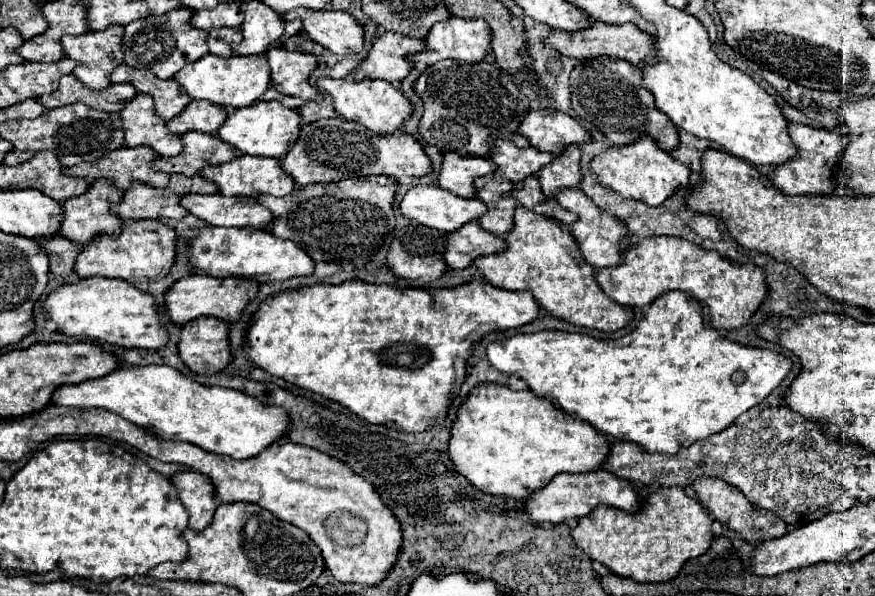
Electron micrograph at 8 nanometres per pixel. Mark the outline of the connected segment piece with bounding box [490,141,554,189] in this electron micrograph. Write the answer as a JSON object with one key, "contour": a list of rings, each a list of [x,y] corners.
{"contour":[[[500,141],[500,147],[492,147],[490,159],[496,163],[494,179],[508,179],[520,189],[524,177],[536,175],[538,169],[554,159],[552,153],[536,151],[534,147],[516,147],[510,141]]]}

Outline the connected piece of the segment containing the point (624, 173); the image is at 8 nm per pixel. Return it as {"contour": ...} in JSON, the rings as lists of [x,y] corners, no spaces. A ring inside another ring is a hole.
{"contour":[[[642,135],[638,141],[624,147],[606,147],[592,159],[592,171],[596,171],[596,179],[600,179],[604,187],[608,185],[622,197],[638,199],[648,205],[660,205],[678,187],[686,187],[690,177],[690,169],[684,163],[674,161],[666,151],[658,149],[654,139],[648,135]]]}

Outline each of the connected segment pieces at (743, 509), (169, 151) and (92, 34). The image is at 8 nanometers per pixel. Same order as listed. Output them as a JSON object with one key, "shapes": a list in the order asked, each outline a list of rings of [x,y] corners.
{"shapes":[[[[702,475],[698,479],[692,481],[692,487],[694,487],[694,493],[700,501],[700,505],[716,519],[720,521],[722,525],[726,525],[728,529],[736,531],[740,537],[744,537],[746,541],[752,541],[752,543],[762,543],[762,541],[768,541],[768,539],[776,539],[776,537],[782,537],[786,533],[786,523],[776,517],[772,511],[768,509],[760,509],[756,507],[754,503],[750,503],[736,487],[724,483],[722,479],[716,479],[716,477],[708,477],[708,475]]],[[[138,93],[120,111],[124,127],[124,147],[146,145],[162,157],[172,157],[182,151],[180,137],[166,129],[164,119],[154,113],[152,97]]],[[[108,27],[104,31],[88,31],[84,35],[64,35],[64,53],[66,57],[78,61],[78,67],[72,71],[84,85],[90,89],[104,89],[110,85],[110,73],[122,63],[122,27]]]]}

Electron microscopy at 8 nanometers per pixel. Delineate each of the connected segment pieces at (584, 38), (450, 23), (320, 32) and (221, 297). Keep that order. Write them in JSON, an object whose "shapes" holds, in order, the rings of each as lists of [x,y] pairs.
{"shapes":[[[[590,21],[590,27],[580,29],[580,31],[550,31],[548,39],[544,39],[546,47],[552,47],[560,51],[566,57],[574,59],[588,59],[588,57],[618,57],[624,61],[630,61],[632,65],[650,61],[654,55],[654,43],[652,37],[644,31],[640,31],[634,23],[624,23],[624,25],[604,25],[598,21]]],[[[450,17],[442,23],[436,23],[432,27],[432,31],[428,31],[426,39],[426,49],[420,53],[412,53],[408,55],[408,61],[418,65],[432,65],[436,61],[442,59],[458,59],[458,61],[468,61],[468,63],[476,63],[482,61],[484,55],[490,51],[490,29],[486,25],[484,19],[462,19],[462,17]]],[[[296,9],[282,15],[284,21],[300,19],[302,31],[322,47],[332,53],[346,55],[358,53],[364,47],[364,31],[356,19],[344,11],[314,11],[314,9]]],[[[194,273],[194,275],[182,277],[180,281],[176,281],[164,293],[166,313],[176,325],[184,325],[184,323],[188,323],[196,317],[204,317],[204,315],[206,317],[210,315],[210,317],[222,319],[226,323],[232,323],[232,321],[238,321],[246,303],[256,297],[258,287],[260,285],[256,281],[250,281],[250,279],[234,279],[234,277],[218,279],[218,277],[208,277],[208,275],[196,275]]]]}

